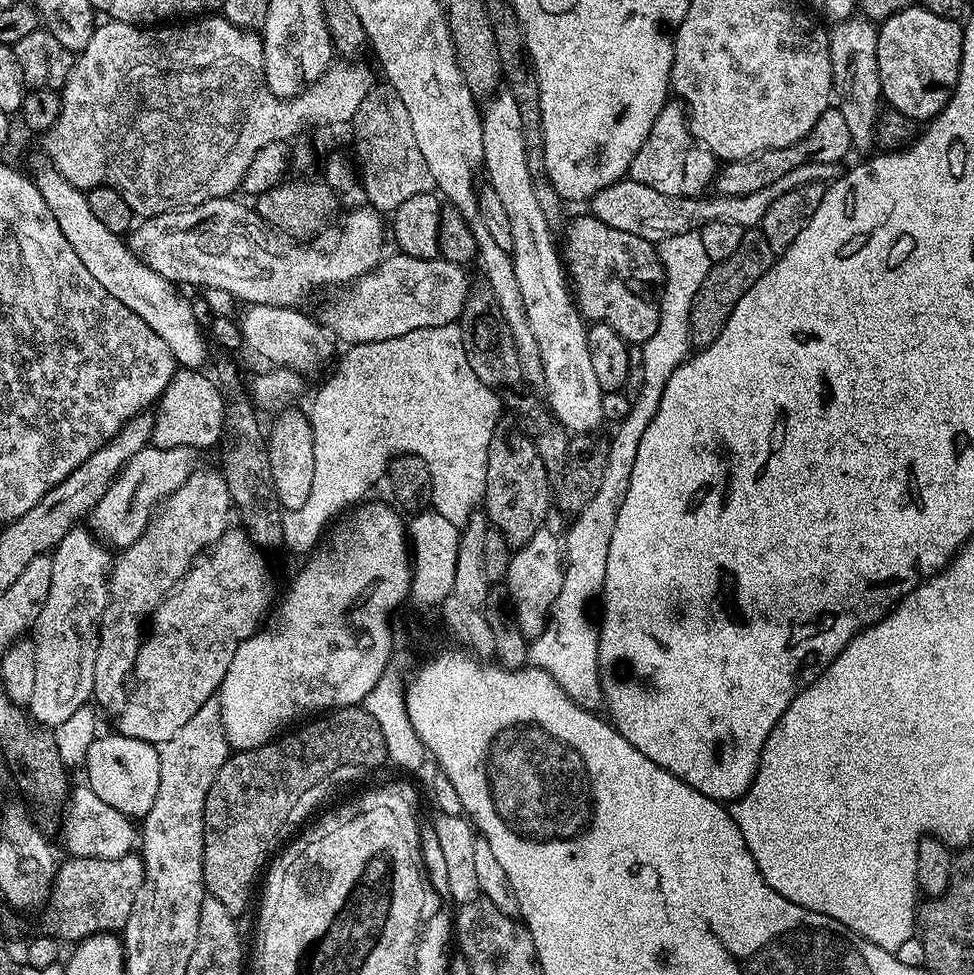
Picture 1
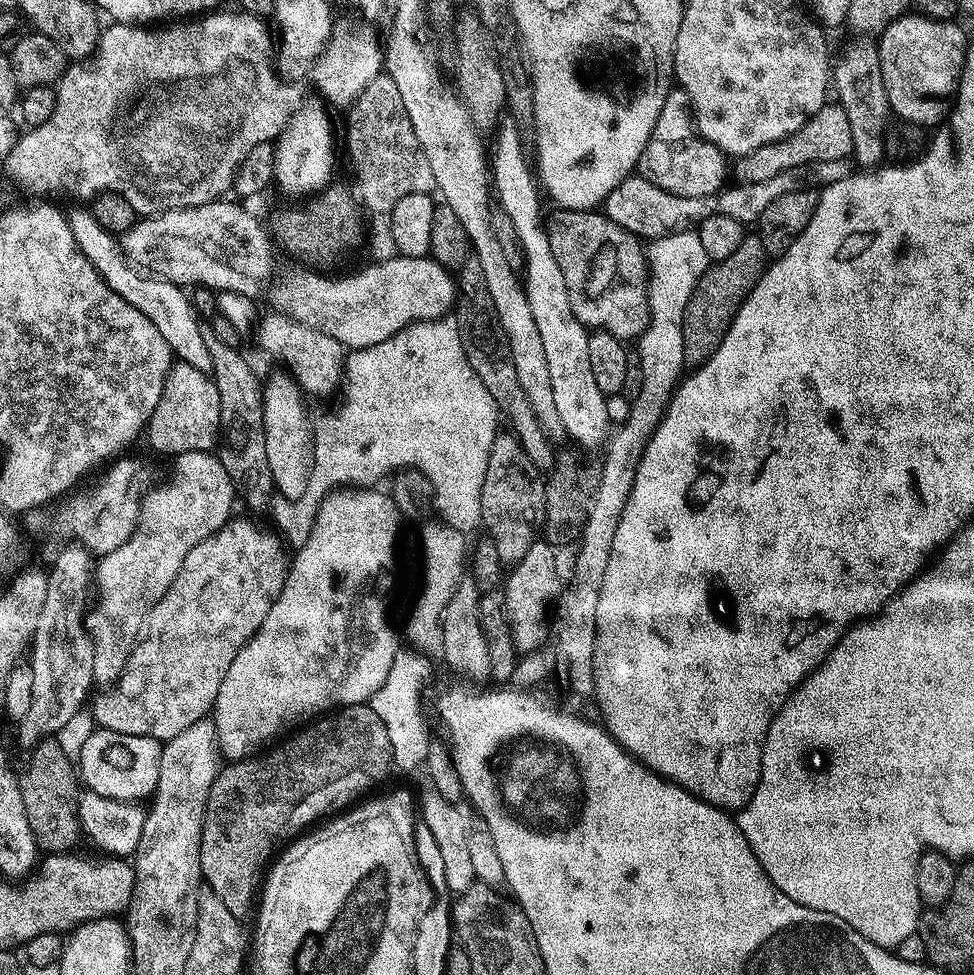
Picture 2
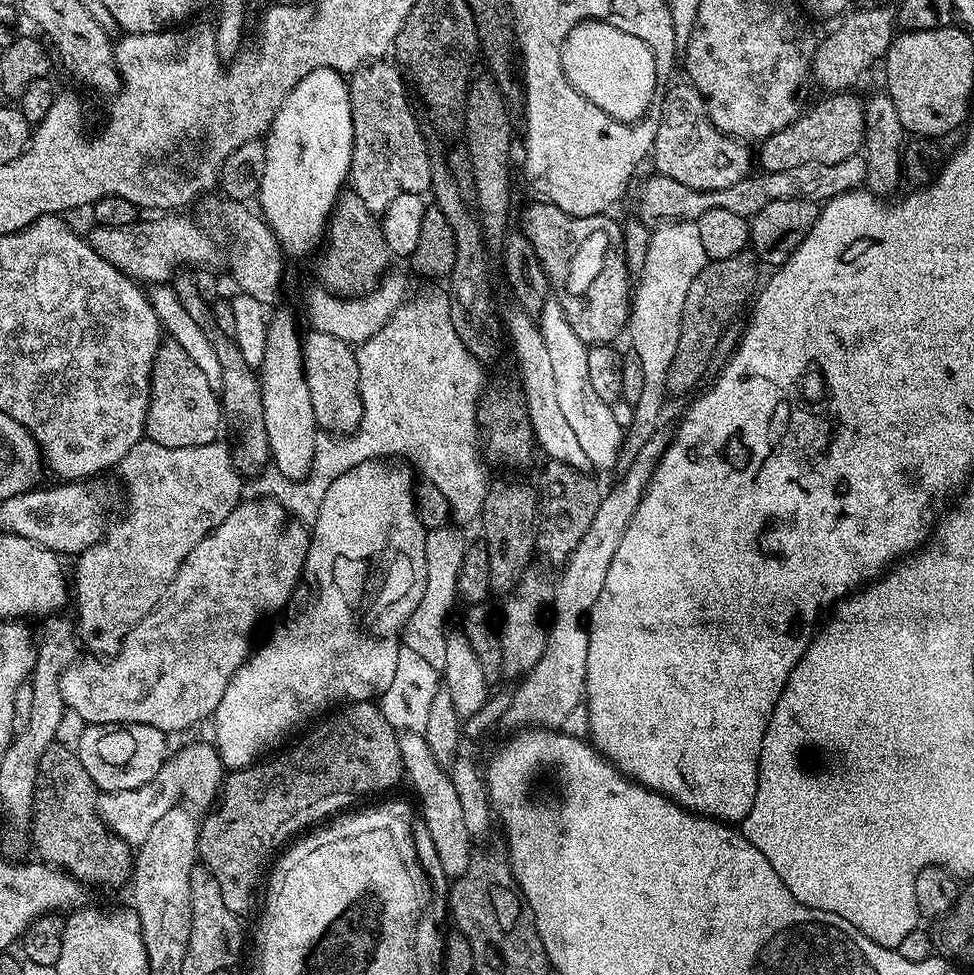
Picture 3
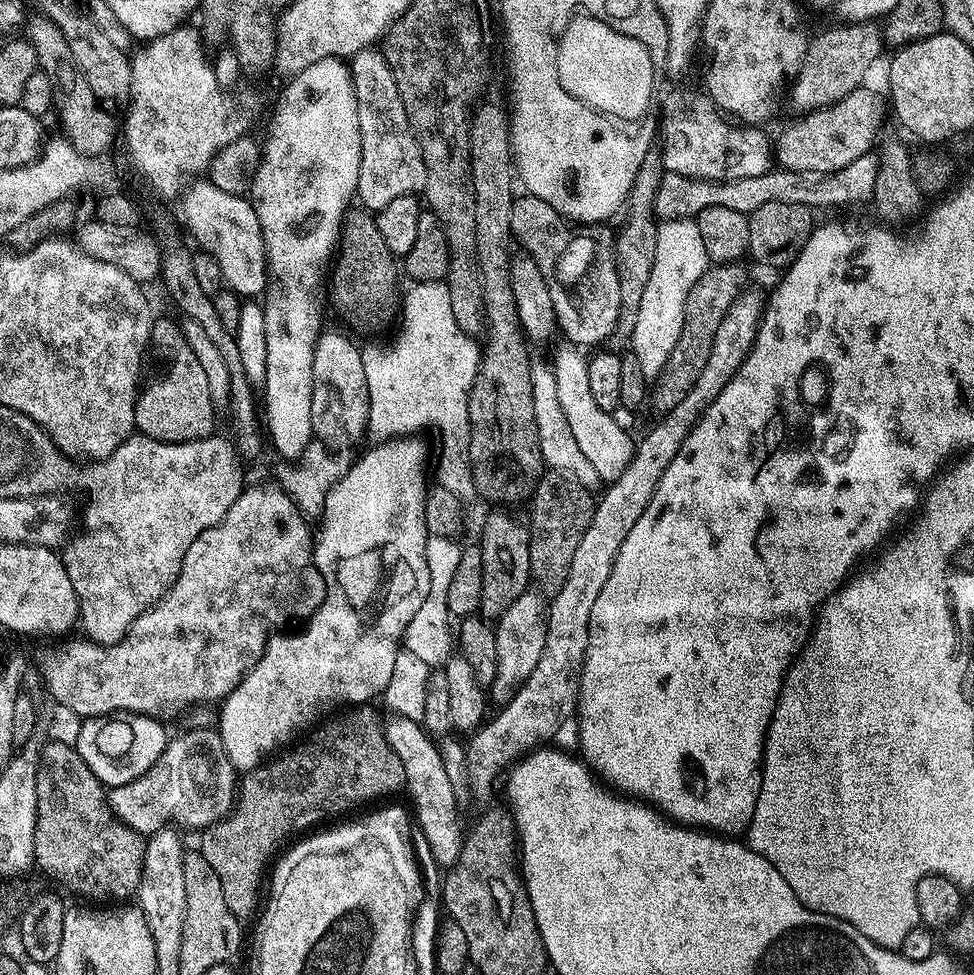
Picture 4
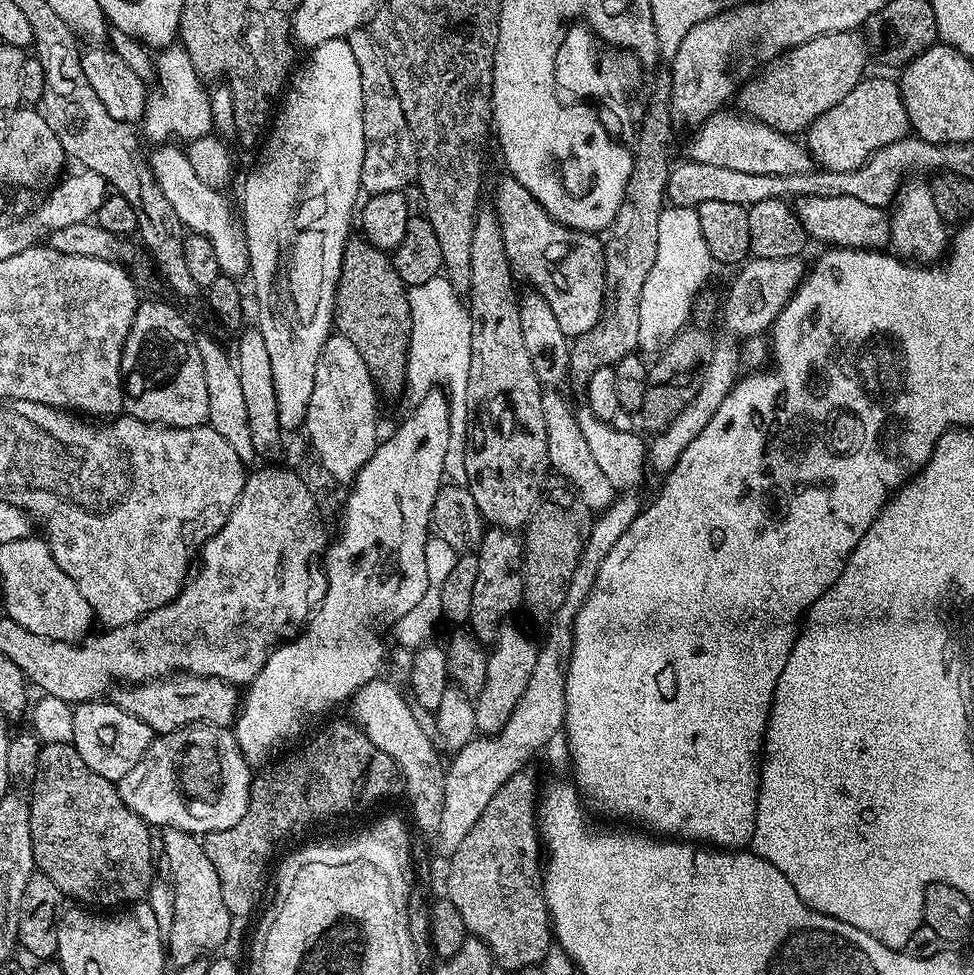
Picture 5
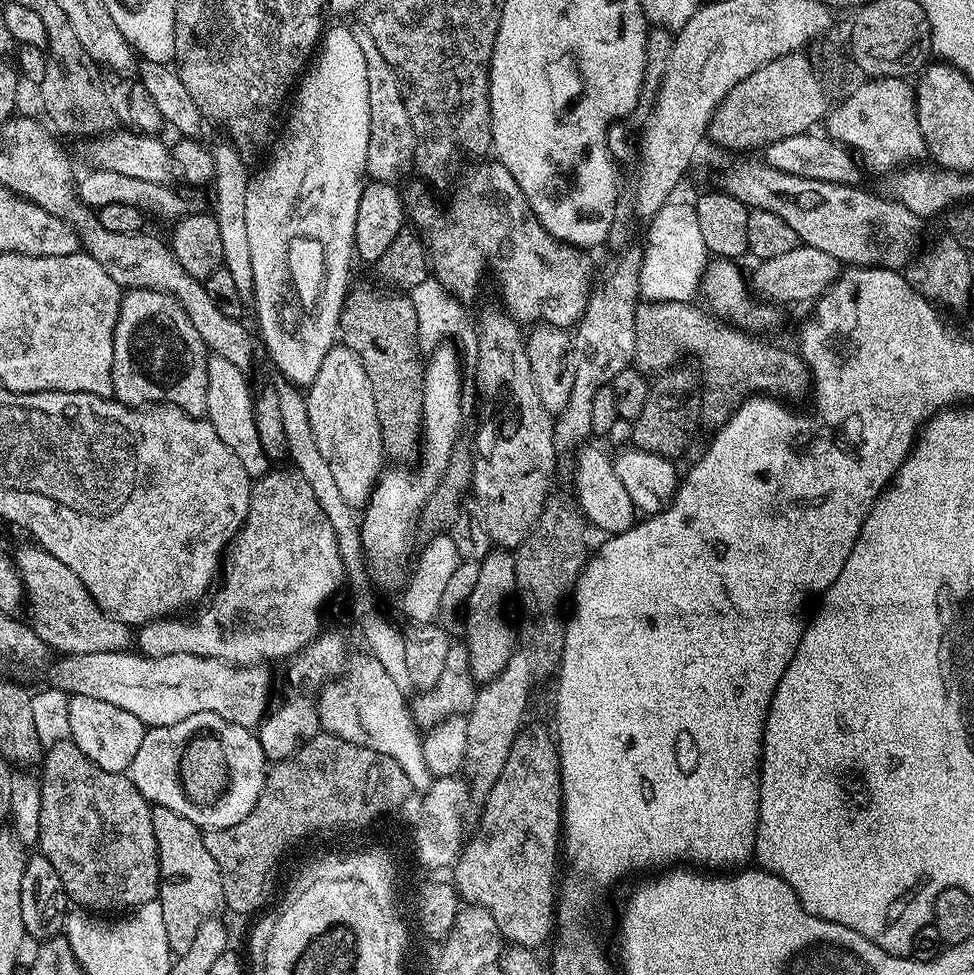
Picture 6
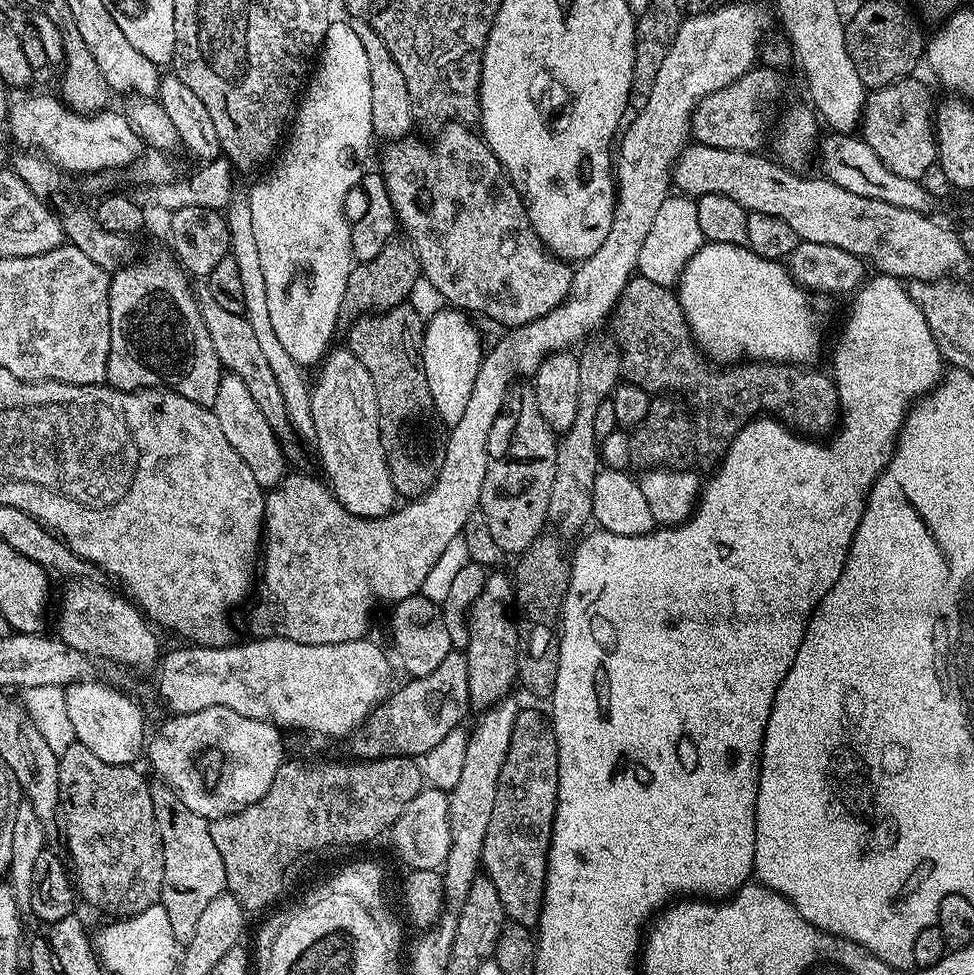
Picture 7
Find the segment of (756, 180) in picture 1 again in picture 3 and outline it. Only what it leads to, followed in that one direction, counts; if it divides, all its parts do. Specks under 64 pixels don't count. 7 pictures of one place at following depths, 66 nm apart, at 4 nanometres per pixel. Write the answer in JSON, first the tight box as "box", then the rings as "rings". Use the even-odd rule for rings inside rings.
{"box":[758,91,864,171],"rings":[[[851,91],[825,95],[816,108],[805,111],[796,117],[796,121],[783,128],[774,136],[767,136],[762,141],[761,152],[758,152],[758,164],[763,171],[790,170],[790,166],[806,166],[807,164],[833,164],[857,155],[864,143],[864,104]]]}

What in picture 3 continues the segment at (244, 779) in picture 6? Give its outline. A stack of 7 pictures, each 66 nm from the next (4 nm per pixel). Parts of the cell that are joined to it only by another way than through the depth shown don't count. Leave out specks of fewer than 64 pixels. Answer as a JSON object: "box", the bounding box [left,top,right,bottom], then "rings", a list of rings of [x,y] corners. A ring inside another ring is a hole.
{"box":[96,740,226,846],"rings":[[[196,740],[185,748],[180,748],[165,759],[155,777],[146,782],[141,788],[134,790],[118,790],[117,792],[100,792],[96,798],[96,808],[100,816],[107,822],[108,830],[121,836],[126,843],[138,846],[146,838],[150,826],[162,818],[171,808],[177,807],[176,800],[181,796],[185,805],[193,809],[204,808],[208,810],[217,803],[220,790],[226,779],[224,763],[215,743]]]}

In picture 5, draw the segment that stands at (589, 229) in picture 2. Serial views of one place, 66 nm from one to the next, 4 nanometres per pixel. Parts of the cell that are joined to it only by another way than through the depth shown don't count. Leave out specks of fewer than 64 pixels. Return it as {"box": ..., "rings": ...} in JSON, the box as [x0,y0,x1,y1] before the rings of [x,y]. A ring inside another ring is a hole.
{"box":[494,176,604,338],"rings":[[[501,176],[496,184],[494,211],[500,217],[502,242],[513,273],[521,281],[529,280],[531,287],[550,304],[550,309],[554,310],[554,315],[567,337],[575,338],[594,330],[604,313],[604,245],[601,237],[559,224],[550,214],[546,214],[538,198],[534,198],[534,194],[526,190],[526,186],[519,184],[513,176]]]}

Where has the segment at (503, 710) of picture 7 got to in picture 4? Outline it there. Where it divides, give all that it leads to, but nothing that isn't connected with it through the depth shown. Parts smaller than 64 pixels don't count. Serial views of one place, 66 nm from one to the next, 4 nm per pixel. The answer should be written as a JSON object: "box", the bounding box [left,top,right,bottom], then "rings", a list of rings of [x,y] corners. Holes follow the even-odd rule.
{"box":[490,591,546,706],"rings":[[[539,591],[524,592],[495,621],[494,629],[497,642],[497,669],[494,670],[493,682],[490,685],[490,700],[496,706],[503,706],[518,694],[518,690],[530,678],[538,658],[542,658],[542,646],[546,646],[546,600]]]}

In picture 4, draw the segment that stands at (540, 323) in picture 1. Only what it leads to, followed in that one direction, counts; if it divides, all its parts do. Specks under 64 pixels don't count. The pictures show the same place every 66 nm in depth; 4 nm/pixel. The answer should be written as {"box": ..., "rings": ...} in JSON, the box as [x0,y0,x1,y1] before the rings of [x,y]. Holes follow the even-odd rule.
{"box":[550,346,634,482],"rings":[[[564,346],[564,349],[557,354],[556,361],[551,361],[550,367],[554,378],[558,382],[558,398],[562,410],[566,413],[566,422],[570,422],[570,431],[574,433],[574,442],[578,442],[578,450],[582,450],[582,454],[586,454],[586,462],[590,462],[590,466],[594,466],[601,482],[611,482],[620,477],[622,470],[626,470],[634,451],[634,440],[633,437],[628,437],[627,430],[615,420],[617,417],[613,413],[602,410],[594,403],[586,375],[588,361],[585,353],[580,352],[583,351],[579,347]]]}

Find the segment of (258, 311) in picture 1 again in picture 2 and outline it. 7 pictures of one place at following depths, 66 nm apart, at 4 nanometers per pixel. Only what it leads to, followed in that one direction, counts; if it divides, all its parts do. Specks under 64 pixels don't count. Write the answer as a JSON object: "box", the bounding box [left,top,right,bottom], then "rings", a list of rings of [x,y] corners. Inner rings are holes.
{"box":[259,314,346,396],"rings":[[[271,314],[259,321],[260,344],[272,356],[278,356],[290,368],[291,375],[300,386],[300,391],[312,396],[328,396],[341,387],[344,379],[344,361],[346,349],[330,334],[302,326],[293,321],[291,316]]]}

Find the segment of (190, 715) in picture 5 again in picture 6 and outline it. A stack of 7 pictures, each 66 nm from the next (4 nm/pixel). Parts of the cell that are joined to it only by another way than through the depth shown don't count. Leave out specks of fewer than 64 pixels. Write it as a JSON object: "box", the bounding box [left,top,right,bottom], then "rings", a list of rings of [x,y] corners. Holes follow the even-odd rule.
{"box":[48,650,272,729],"rings":[[[132,650],[77,656],[64,654],[57,660],[60,661],[48,672],[52,679],[49,680],[51,687],[61,688],[72,696],[102,698],[102,702],[110,702],[110,706],[118,706],[118,710],[126,710],[126,714],[134,714],[134,718],[138,718],[148,728],[174,726],[174,722],[182,722],[182,718],[190,718],[190,714],[209,712],[243,728],[255,729],[270,708],[268,691],[272,688],[272,676],[264,666],[237,666],[213,656],[194,654],[142,656]]]}

